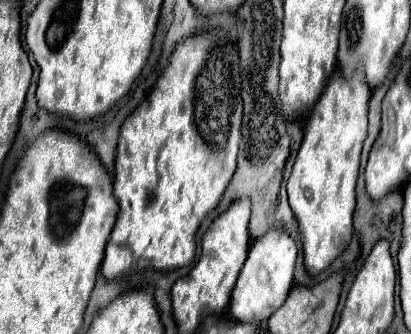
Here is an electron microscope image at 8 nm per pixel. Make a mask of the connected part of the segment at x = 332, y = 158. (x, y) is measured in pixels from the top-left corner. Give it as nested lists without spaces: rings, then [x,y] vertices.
[[[357,70],[351,80],[341,80],[339,72],[335,72],[307,120],[303,144],[287,182],[287,192],[309,274],[323,272],[347,248],[353,236],[355,184],[359,176],[361,148],[367,136],[369,98],[371,88],[363,82],[361,70]]]

